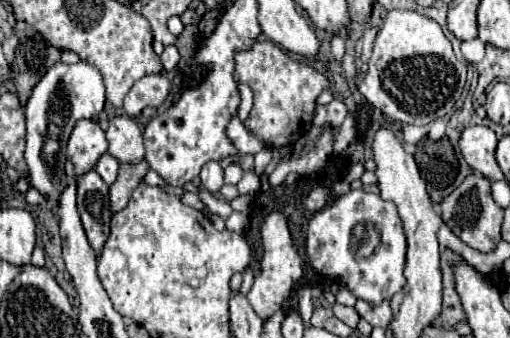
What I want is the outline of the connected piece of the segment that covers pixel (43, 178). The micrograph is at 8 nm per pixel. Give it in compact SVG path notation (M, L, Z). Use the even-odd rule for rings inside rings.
M80 61L76 65L56 63L32 89L26 103L26 149L24 159L30 171L30 183L48 201L58 205L62 191L68 187L64 173L66 163L66 141L72 133L72 125L80 117L96 117L104 109L104 83L94 65ZM56 139L56 141L50 141Z

